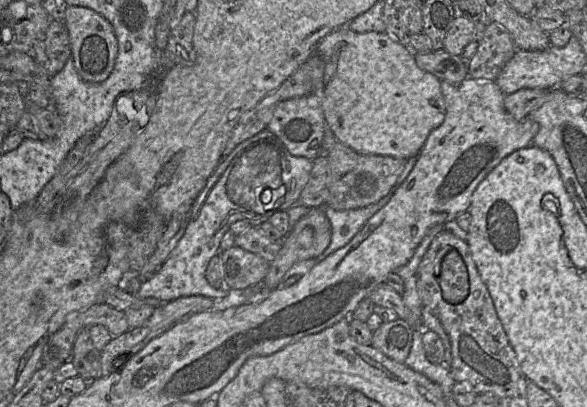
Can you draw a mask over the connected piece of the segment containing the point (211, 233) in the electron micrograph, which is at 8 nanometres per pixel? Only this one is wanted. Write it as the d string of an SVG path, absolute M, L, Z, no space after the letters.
M267 128L239 143L226 158L222 157L208 178L205 187L191 206L182 237L158 271L143 281L140 281L138 273L127 271L117 287L130 294L136 294L139 298L153 297L162 302L191 295L225 297L232 290L227 285L215 288L205 277L209 260L220 254L220 242L225 232L238 220L246 220L250 225L259 227L276 211L287 211L291 229L314 208L298 203L312 167L313 160L291 155Z

